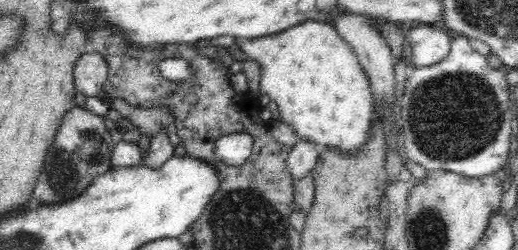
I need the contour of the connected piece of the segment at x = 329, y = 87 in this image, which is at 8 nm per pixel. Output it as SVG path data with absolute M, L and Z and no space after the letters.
M306 20L302 24L292 26L288 30L283 30L282 32L262 37L254 38L246 41L237 41L236 46L240 50L244 51L248 58L254 61L258 61L261 70L261 79L259 80L259 89L257 90L258 98L261 100L274 100L278 106L280 120L294 126L294 133L298 138L304 139L310 143L318 144L323 148L331 148L332 150L337 150L338 152L343 152L343 154L348 154L348 152L356 152L362 148L362 144L369 140L370 122L372 122L372 110L374 106L373 96L370 90L369 80L366 73L363 71L361 64L356 58L355 52L352 47L338 34L338 31L334 29L328 23L316 20Z

